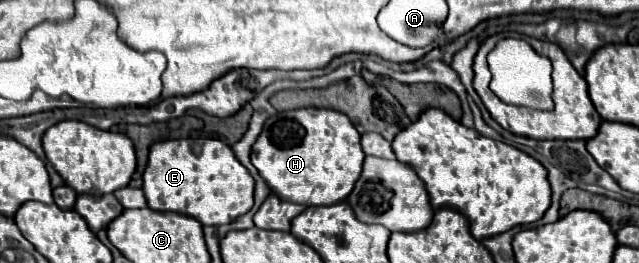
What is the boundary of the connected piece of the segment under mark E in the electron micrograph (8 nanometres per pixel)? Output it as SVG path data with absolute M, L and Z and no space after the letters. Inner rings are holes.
M217 138L159 140L149 152L143 174L147 206L161 212L179 212L199 220L203 226L233 222L253 206L253 176L233 156L233 150Z

